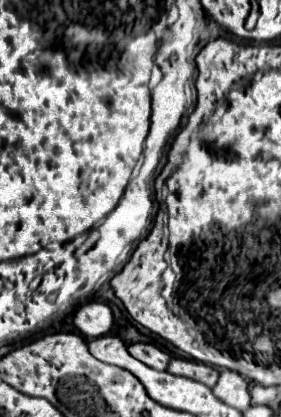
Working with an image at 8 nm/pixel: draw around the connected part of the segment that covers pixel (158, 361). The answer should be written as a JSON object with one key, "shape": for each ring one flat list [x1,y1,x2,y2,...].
{"shape":[[142,342,130,344,130,346,128,346,128,352,130,352,136,360,144,362,146,366,150,366,150,368,154,368,154,370,166,370,168,358,170,358,166,352,158,350,154,344,142,344]]}

